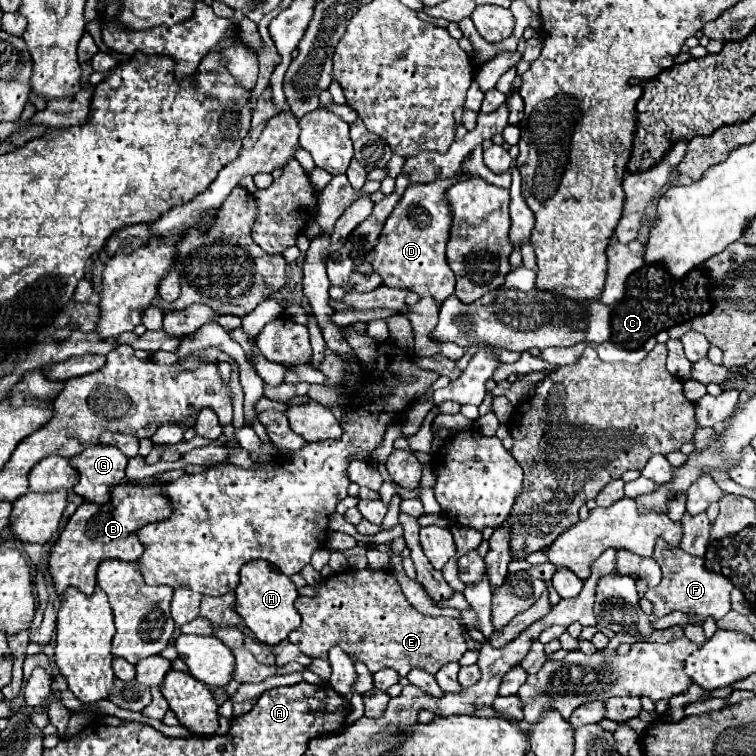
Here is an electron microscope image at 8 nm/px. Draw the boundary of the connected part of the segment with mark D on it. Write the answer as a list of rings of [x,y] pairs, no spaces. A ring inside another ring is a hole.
[[[452,181],[410,185],[400,203],[386,219],[378,245],[368,255],[368,261],[372,263],[376,273],[380,273],[384,285],[410,289],[420,297],[430,295],[438,303],[454,293],[454,273],[444,257],[452,219],[448,213],[448,205],[444,205],[444,189],[448,189],[448,185],[452,185]]]

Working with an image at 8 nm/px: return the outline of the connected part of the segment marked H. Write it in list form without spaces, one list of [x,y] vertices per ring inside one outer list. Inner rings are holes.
[[[252,561],[246,563],[240,571],[240,585],[236,589],[236,611],[246,621],[246,627],[256,635],[258,641],[268,645],[278,645],[284,641],[294,629],[300,627],[302,617],[294,607],[294,601],[298,597],[296,585],[290,581],[288,575],[276,571],[268,561]]]

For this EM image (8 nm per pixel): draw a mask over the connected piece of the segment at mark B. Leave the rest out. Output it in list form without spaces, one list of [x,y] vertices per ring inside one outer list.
[[[124,479],[112,489],[112,499],[108,503],[96,505],[92,501],[84,501],[76,509],[50,553],[50,575],[54,579],[58,595],[68,585],[74,585],[88,595],[94,591],[94,579],[100,561],[136,561],[144,553],[138,531],[148,523],[164,521],[172,515],[172,501],[166,495],[164,487],[166,483],[162,481],[154,481],[152,485],[140,485],[136,481]]]

